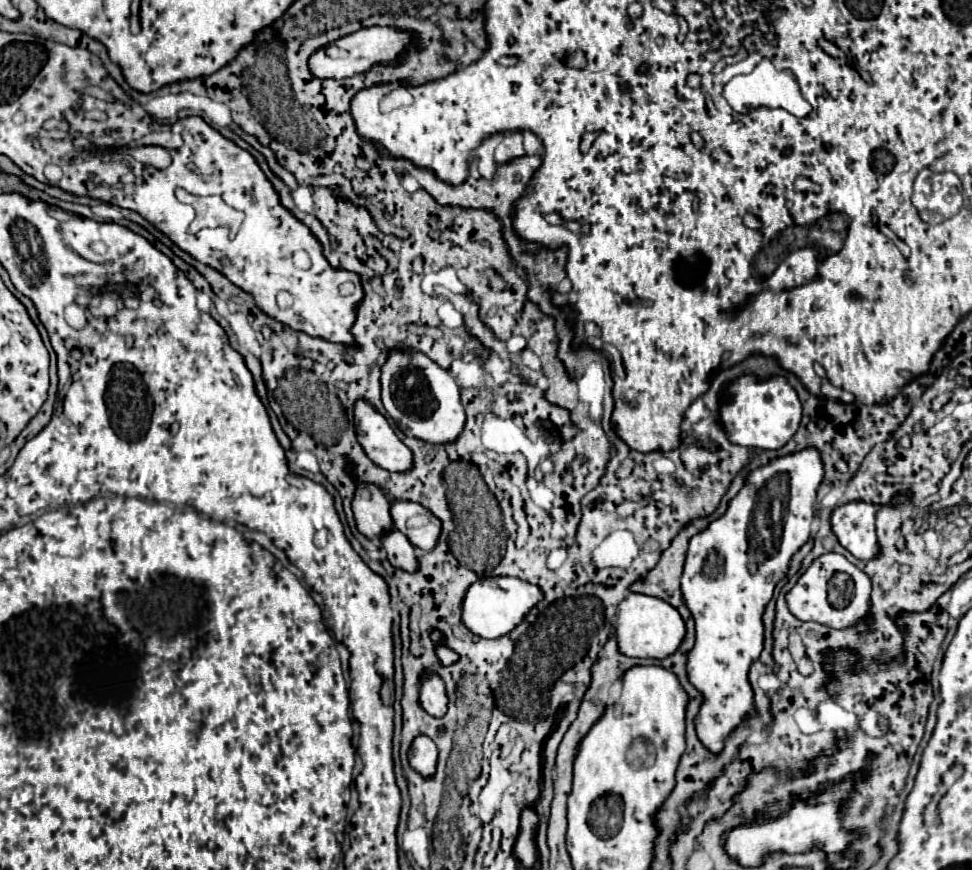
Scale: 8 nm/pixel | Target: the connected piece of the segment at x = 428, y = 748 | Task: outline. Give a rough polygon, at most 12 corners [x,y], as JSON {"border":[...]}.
{"border":[[429,736],[413,740],[409,764],[425,778],[435,776],[439,748]]}

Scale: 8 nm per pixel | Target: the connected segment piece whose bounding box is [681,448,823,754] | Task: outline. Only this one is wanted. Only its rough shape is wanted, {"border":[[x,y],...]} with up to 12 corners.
{"border":[[815,448],[753,470],[689,542],[697,738],[755,716],[763,612],[809,540]]}

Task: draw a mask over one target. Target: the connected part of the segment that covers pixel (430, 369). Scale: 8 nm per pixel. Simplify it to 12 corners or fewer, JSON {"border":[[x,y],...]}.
{"border":[[395,350],[381,398],[407,436],[455,442],[465,410],[455,378]]}

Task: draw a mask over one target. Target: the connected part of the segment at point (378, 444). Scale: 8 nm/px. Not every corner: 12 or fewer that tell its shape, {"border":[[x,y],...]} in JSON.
{"border":[[365,400],[355,404],[357,440],[383,470],[407,472],[411,450]]}

